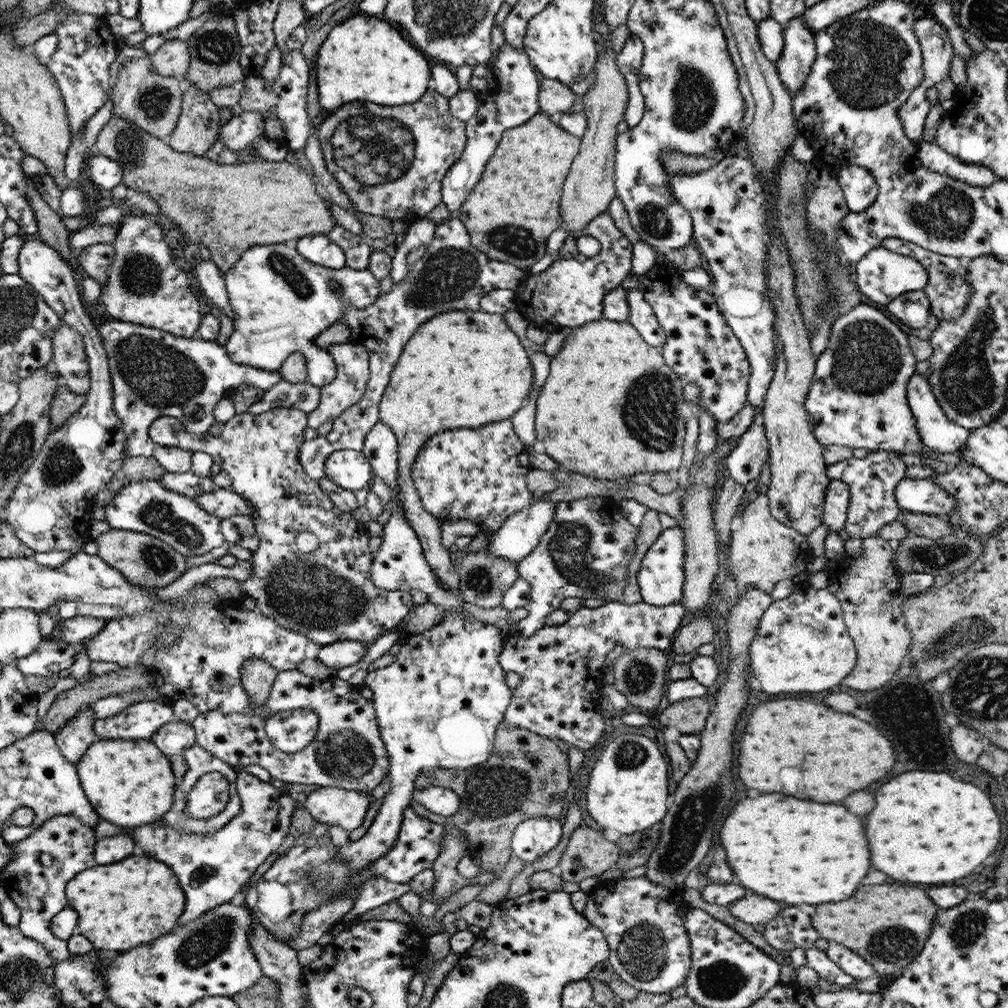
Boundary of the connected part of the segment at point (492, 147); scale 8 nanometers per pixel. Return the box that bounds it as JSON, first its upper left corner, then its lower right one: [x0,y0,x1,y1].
[441,44,541,217]

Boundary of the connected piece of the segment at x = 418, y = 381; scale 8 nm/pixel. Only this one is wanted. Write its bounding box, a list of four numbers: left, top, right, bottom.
[378,310,534,590]

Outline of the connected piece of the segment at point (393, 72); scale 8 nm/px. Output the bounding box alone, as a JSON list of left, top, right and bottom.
[315,14,431,112]

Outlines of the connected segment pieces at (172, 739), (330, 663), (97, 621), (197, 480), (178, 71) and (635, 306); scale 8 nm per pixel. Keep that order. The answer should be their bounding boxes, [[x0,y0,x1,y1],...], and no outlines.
[[150,721,196,755],[316,640,368,670],[51,616,108,646],[158,471,218,497],[150,39,190,78],[628,289,666,349]]

